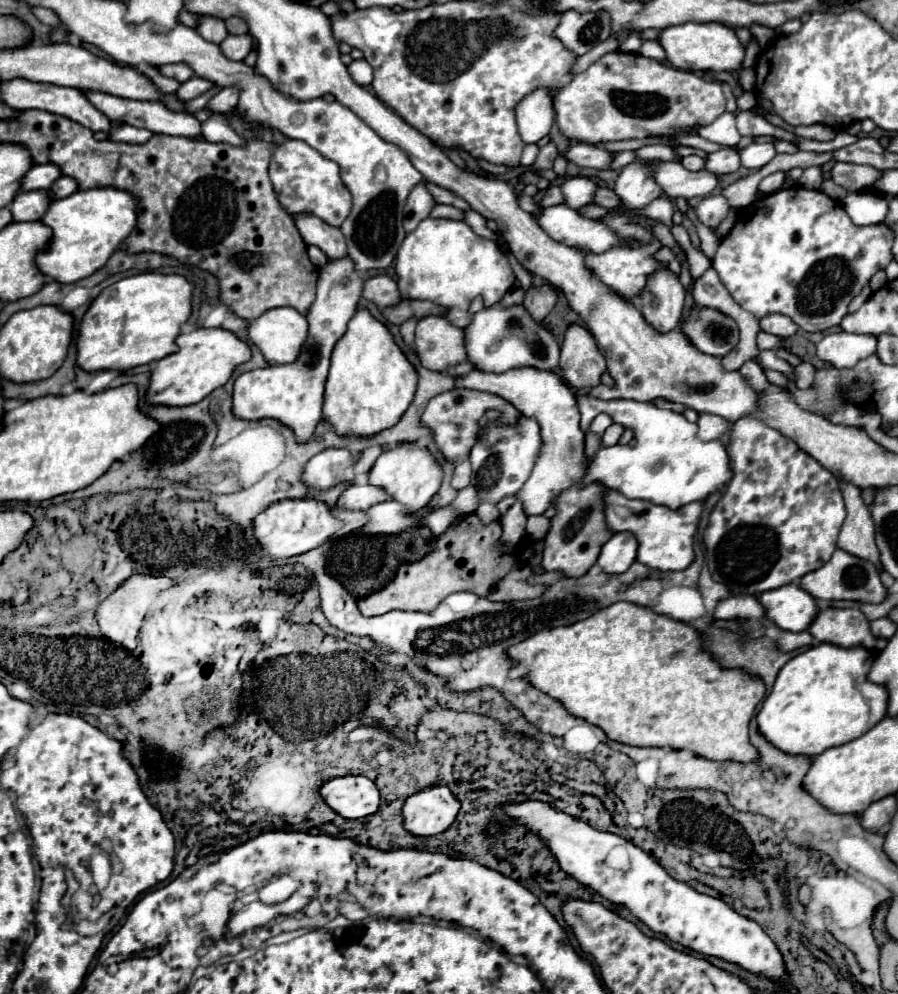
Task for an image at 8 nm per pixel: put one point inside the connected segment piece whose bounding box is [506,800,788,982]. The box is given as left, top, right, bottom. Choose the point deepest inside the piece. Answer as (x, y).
(619, 871)

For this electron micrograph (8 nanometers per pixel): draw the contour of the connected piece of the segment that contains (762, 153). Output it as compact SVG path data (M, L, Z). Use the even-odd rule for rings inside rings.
M754 142L754 144L748 144L746 148L740 150L740 160L742 160L742 166L750 168L750 170L758 170L762 168L764 164L768 164L772 158L776 156L776 148L774 144L770 142Z

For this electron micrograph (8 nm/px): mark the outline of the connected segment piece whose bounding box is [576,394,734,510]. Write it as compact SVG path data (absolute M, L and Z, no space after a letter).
M576 394L576 402L580 410L580 428L584 432L588 432L590 422L600 412L608 412L614 422L620 422L626 428L634 430L636 436L636 444L632 446L602 446L592 458L582 486L598 481L606 484L608 488L618 490L626 498L650 500L652 504L662 504L670 510L678 510L690 502L706 500L720 486L726 486L734 476L726 446L720 440L700 440L696 434L698 426L688 422L684 414L662 410L652 402L604 402L588 394Z

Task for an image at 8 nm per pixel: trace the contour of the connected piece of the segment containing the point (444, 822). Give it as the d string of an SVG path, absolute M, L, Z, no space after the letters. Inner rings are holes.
M432 786L416 792L404 804L404 826L416 836L434 836L450 828L460 802L446 786Z

